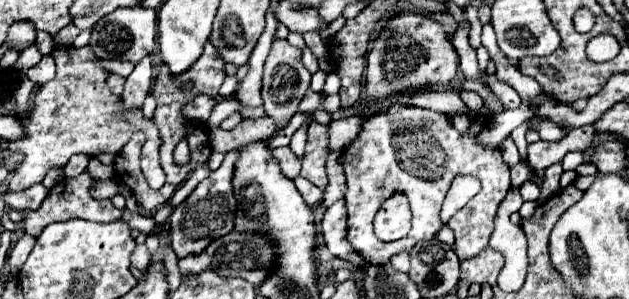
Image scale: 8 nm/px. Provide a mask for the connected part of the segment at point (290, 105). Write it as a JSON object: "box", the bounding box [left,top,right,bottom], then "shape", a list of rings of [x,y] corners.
{"box":[262,38,310,132],"shape":[[[276,38],[272,42],[272,50],[268,54],[268,60],[264,64],[264,78],[262,78],[262,100],[264,100],[264,108],[268,112],[270,118],[274,118],[274,122],[278,124],[276,132],[288,124],[288,120],[296,114],[296,106],[302,100],[304,92],[310,86],[310,72],[302,66],[300,62],[302,52],[296,50],[294,46],[288,44],[288,40]]]}

